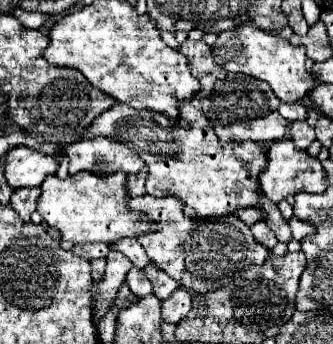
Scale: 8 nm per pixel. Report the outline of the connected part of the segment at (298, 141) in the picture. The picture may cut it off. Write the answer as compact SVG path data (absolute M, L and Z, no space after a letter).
M294 121L290 125L290 135L292 135L292 141L294 141L296 149L306 149L316 139L314 129L306 121Z

